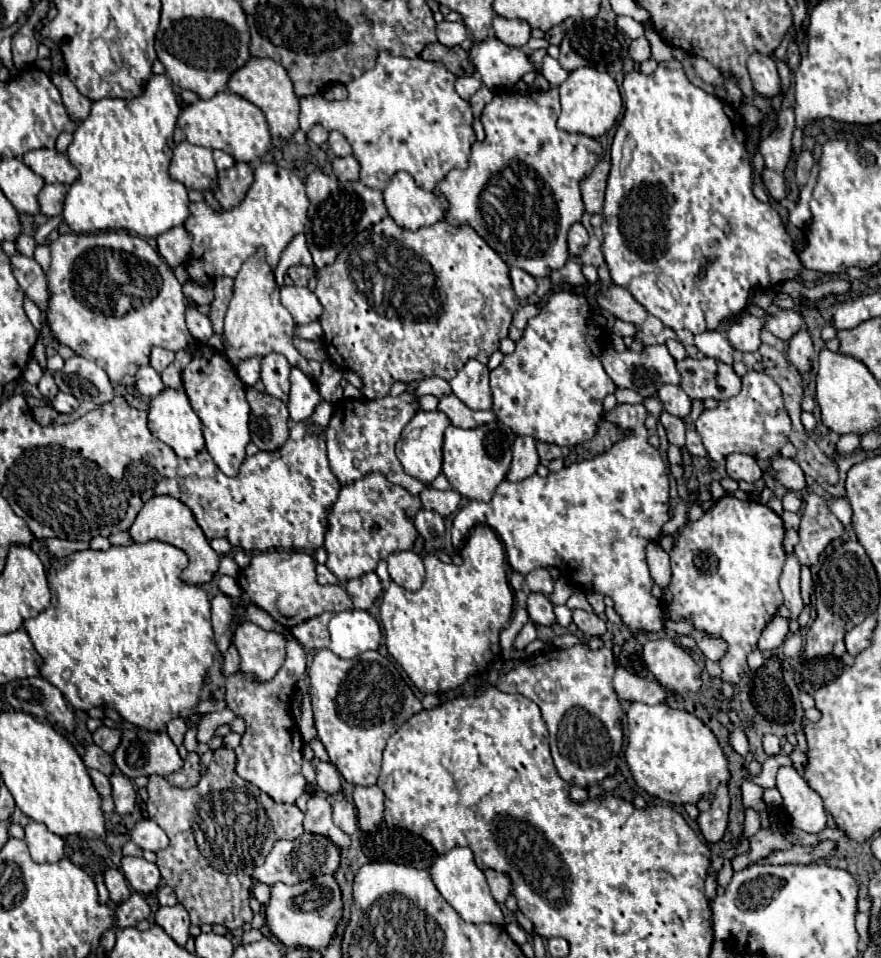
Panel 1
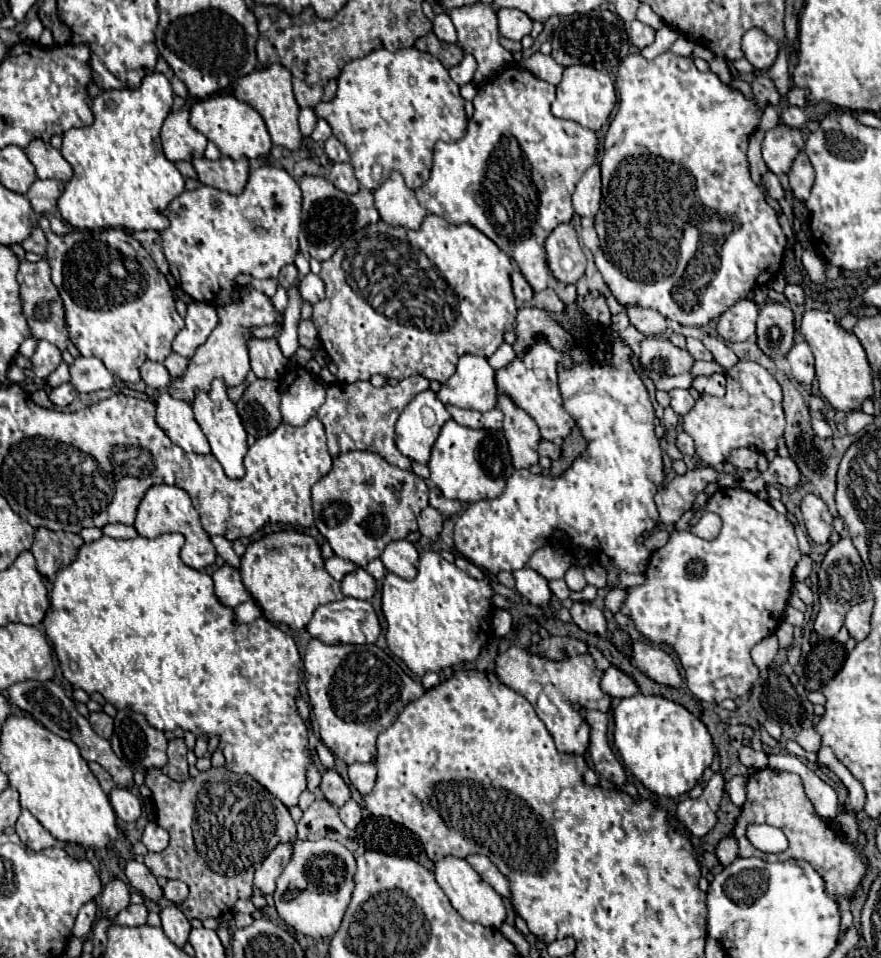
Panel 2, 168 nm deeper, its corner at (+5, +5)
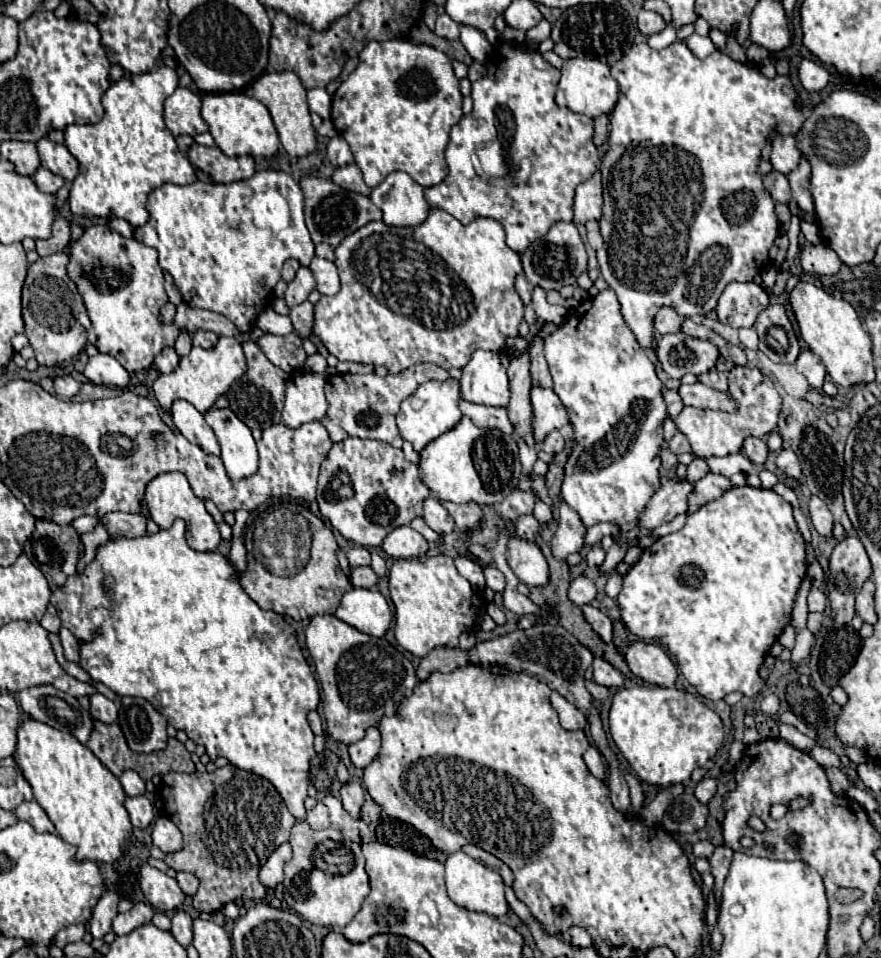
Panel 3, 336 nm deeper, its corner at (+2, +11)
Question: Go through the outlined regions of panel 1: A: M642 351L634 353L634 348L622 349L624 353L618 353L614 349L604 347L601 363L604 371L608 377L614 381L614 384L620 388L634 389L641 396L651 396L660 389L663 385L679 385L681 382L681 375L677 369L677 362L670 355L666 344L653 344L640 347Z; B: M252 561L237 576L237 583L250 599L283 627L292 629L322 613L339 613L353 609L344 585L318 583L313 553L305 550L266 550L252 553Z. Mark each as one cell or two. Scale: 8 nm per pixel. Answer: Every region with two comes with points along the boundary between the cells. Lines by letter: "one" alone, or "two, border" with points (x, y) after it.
A: one
B: one

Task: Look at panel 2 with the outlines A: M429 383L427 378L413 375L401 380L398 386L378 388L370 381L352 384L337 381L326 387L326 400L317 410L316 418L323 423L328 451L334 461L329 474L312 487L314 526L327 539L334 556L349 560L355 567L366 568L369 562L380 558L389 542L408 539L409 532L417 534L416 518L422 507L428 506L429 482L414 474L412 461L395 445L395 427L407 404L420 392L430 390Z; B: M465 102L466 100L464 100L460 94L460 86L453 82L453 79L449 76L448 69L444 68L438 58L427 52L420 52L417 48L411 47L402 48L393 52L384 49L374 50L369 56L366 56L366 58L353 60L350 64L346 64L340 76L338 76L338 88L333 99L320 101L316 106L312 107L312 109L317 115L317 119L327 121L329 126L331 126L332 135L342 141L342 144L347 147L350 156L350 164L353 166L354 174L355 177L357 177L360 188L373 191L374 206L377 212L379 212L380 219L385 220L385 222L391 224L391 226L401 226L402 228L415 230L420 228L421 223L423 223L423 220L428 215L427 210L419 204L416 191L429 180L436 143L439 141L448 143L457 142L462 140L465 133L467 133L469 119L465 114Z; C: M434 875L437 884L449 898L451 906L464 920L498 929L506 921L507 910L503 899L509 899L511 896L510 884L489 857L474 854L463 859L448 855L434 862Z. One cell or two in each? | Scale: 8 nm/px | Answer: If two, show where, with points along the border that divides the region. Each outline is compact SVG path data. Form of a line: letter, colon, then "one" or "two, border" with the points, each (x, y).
A: two, border (334, 459), (345, 451), (366, 450), (380, 455), (396, 467), (411, 471)
B: two, border (374, 191), (393, 170), (398, 171), (406, 184), (415, 191)
C: two, border (466, 859), (466, 862), (481, 878), (503, 898)

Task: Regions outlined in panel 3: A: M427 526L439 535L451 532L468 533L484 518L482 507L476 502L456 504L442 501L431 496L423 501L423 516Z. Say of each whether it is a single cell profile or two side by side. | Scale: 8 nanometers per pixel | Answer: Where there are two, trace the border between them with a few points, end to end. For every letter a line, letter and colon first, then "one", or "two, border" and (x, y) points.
A: two, border (443, 503), (443, 507), (454, 520), (455, 530)

